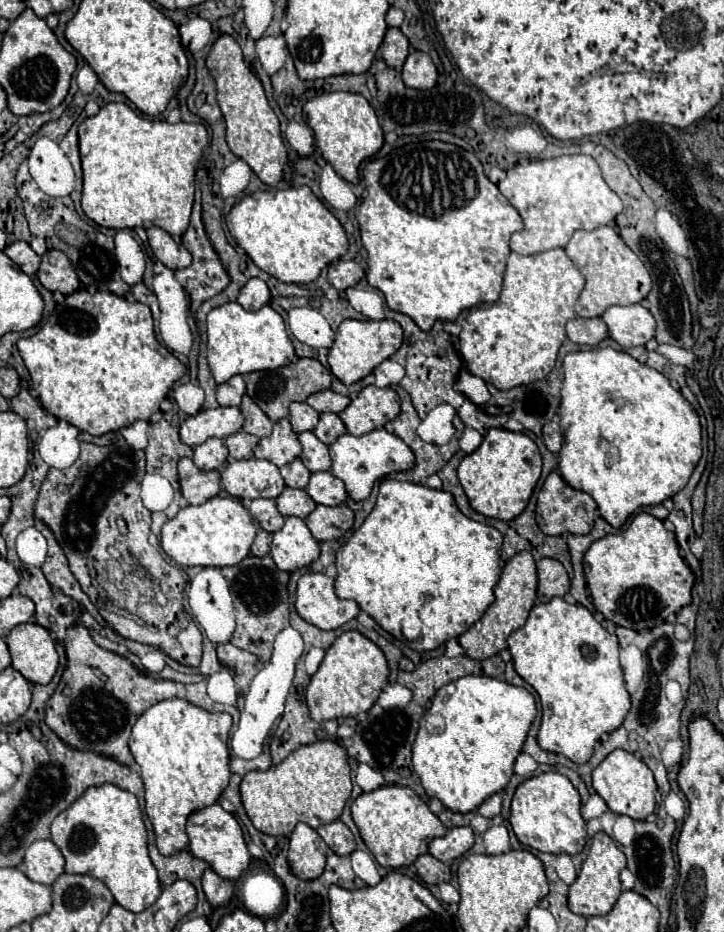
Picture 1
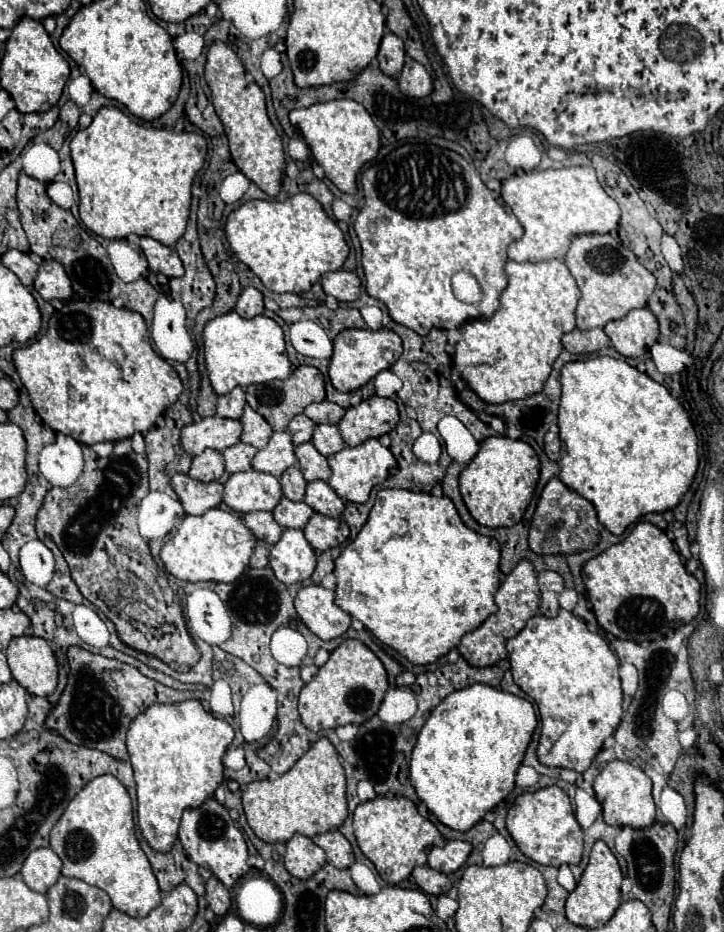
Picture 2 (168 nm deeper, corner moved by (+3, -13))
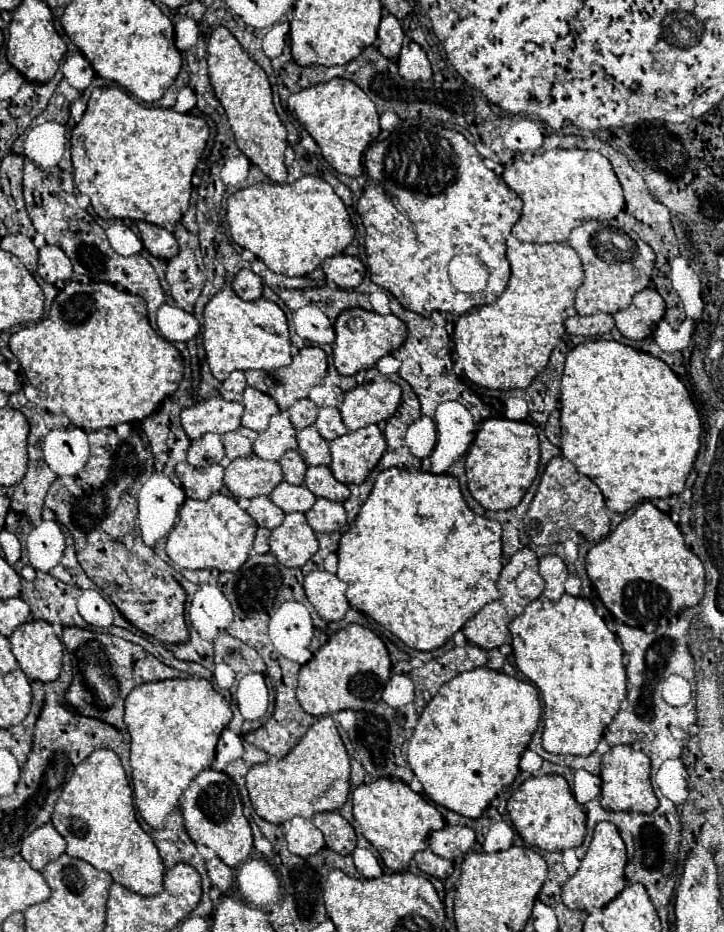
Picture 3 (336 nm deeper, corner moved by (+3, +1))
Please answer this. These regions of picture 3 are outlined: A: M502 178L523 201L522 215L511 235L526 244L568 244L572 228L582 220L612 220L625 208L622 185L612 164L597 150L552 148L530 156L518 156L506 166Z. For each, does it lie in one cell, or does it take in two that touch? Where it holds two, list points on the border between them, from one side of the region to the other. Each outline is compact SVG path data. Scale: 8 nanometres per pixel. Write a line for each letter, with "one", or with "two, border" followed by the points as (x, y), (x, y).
A: one

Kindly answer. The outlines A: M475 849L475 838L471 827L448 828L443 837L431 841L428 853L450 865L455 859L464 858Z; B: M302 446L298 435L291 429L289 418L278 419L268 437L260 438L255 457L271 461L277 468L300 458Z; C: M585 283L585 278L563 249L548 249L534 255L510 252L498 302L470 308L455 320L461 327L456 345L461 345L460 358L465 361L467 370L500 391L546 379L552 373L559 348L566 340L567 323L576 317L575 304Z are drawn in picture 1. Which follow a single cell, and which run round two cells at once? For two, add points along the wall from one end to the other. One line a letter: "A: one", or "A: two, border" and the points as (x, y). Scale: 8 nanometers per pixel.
A: one
B: one
C: one

